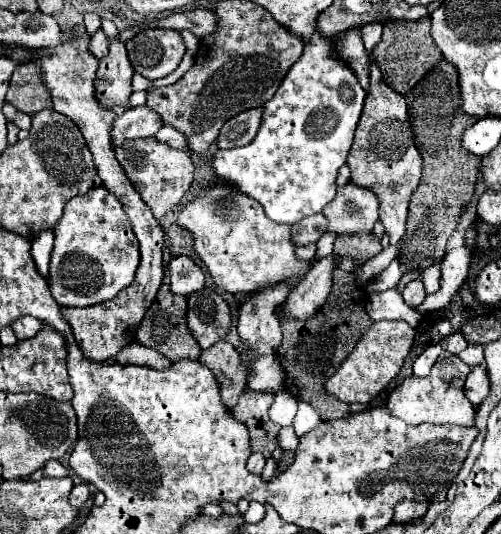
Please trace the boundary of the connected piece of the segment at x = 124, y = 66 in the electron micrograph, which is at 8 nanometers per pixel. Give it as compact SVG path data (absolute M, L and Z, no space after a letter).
M103 20L101 30L111 40L111 46L109 46L109 54L99 60L99 68L95 74L97 102L101 106L107 106L109 110L115 106L131 108L131 104L129 104L129 96L133 92L131 78L135 72L133 72L131 62L127 58L125 44L117 40L119 30L115 28L113 22Z

